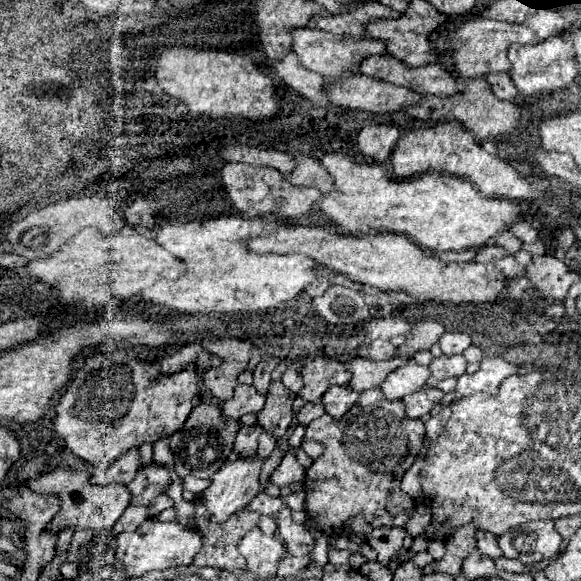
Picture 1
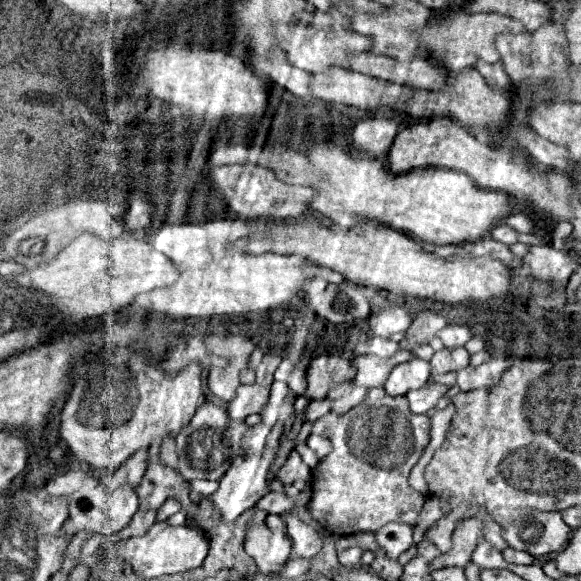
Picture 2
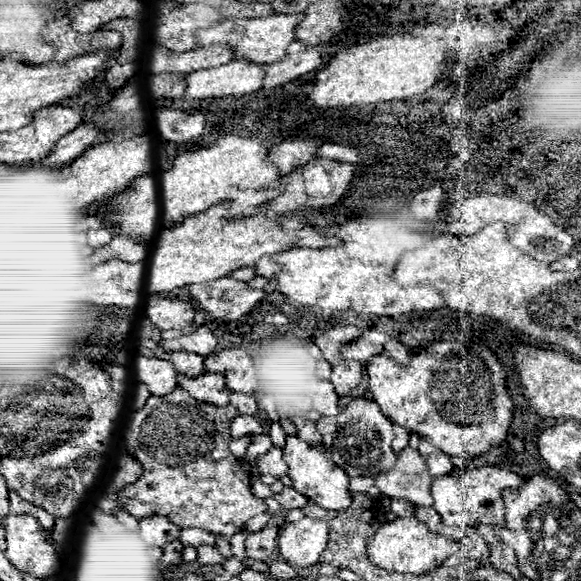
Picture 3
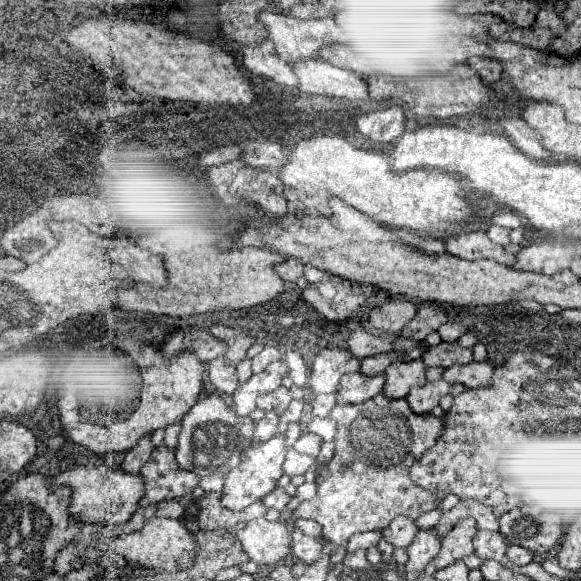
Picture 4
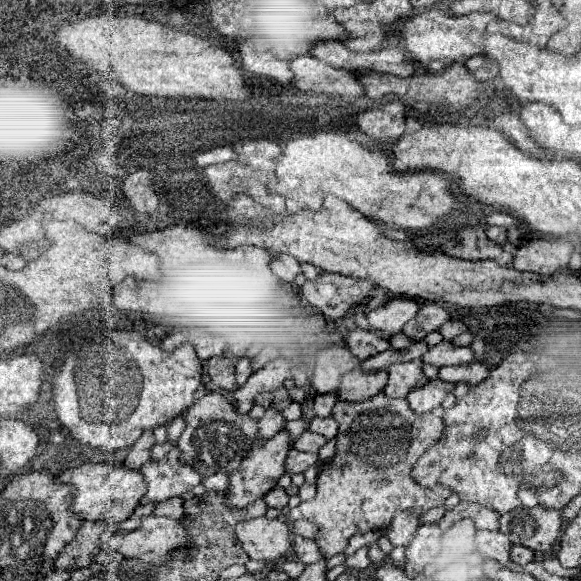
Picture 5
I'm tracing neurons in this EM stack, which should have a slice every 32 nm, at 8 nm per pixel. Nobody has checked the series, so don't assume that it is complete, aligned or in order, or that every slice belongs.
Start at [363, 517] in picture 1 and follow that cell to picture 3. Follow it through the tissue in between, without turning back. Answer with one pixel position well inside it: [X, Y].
[192, 481]

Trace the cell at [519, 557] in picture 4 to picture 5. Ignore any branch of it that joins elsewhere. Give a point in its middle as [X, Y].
[522, 556]

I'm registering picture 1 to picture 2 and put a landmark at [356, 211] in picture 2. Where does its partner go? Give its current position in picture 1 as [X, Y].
[359, 213]

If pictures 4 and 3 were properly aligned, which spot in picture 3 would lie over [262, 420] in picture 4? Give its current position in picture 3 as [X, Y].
[306, 418]

